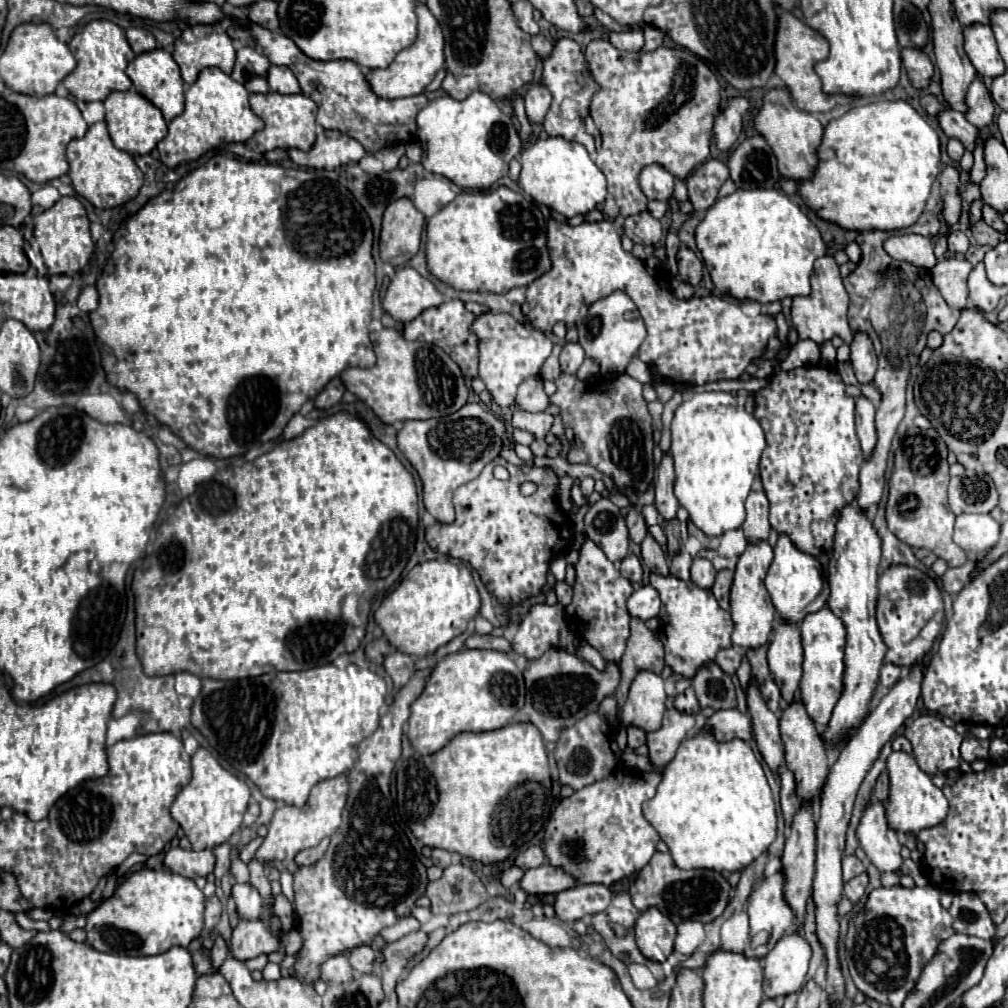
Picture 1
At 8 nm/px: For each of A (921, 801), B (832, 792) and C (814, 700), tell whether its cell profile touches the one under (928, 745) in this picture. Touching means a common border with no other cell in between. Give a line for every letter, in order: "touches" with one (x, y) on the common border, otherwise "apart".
A: touches (920, 766)
B: touches (904, 724)
C: apart

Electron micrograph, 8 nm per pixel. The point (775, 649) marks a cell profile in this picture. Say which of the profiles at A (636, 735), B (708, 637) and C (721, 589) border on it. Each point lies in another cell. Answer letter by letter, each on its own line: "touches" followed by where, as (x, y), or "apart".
A: apart
B: apart
C: apart

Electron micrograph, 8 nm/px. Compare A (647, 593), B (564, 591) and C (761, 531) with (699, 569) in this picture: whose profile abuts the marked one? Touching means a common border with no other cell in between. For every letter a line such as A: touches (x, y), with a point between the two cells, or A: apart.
A: apart
B: apart
C: apart

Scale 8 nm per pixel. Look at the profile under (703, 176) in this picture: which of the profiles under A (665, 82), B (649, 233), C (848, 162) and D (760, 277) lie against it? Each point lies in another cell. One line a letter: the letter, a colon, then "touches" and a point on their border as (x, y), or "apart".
A: touches (696, 168)
B: apart
C: apart
D: touches (710, 206)

